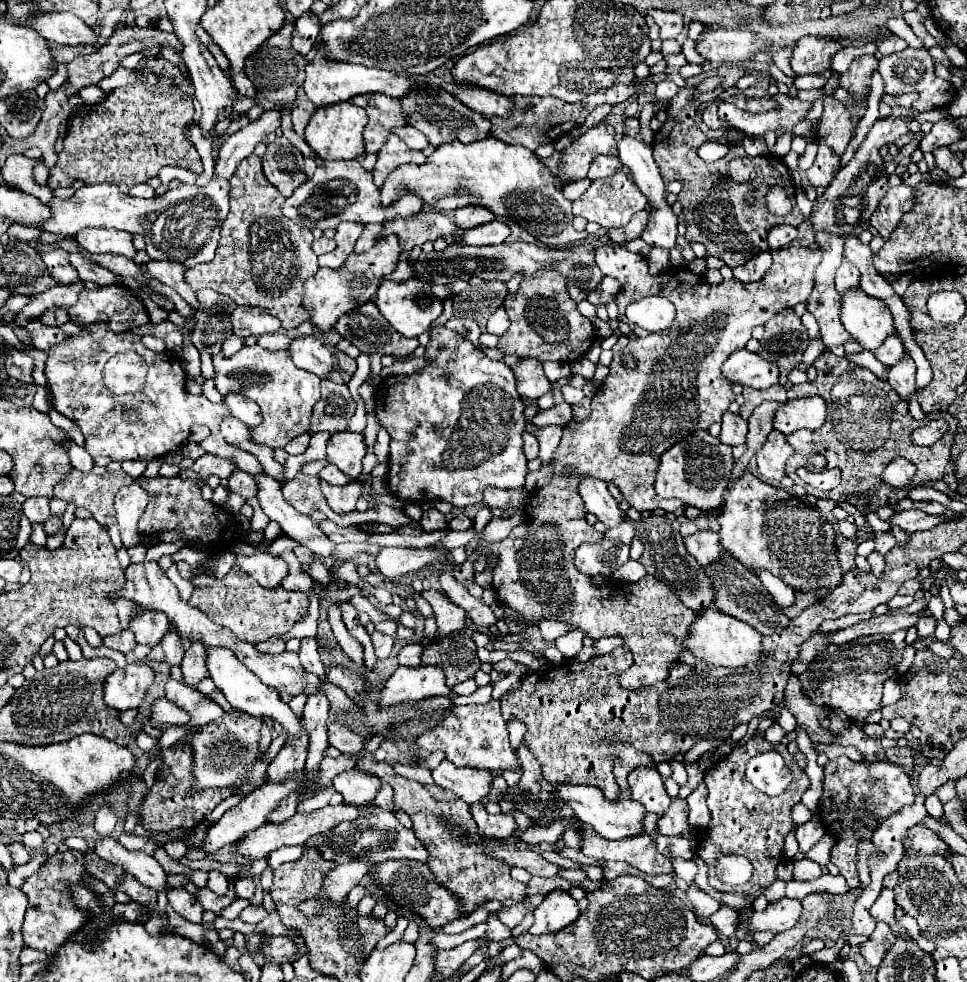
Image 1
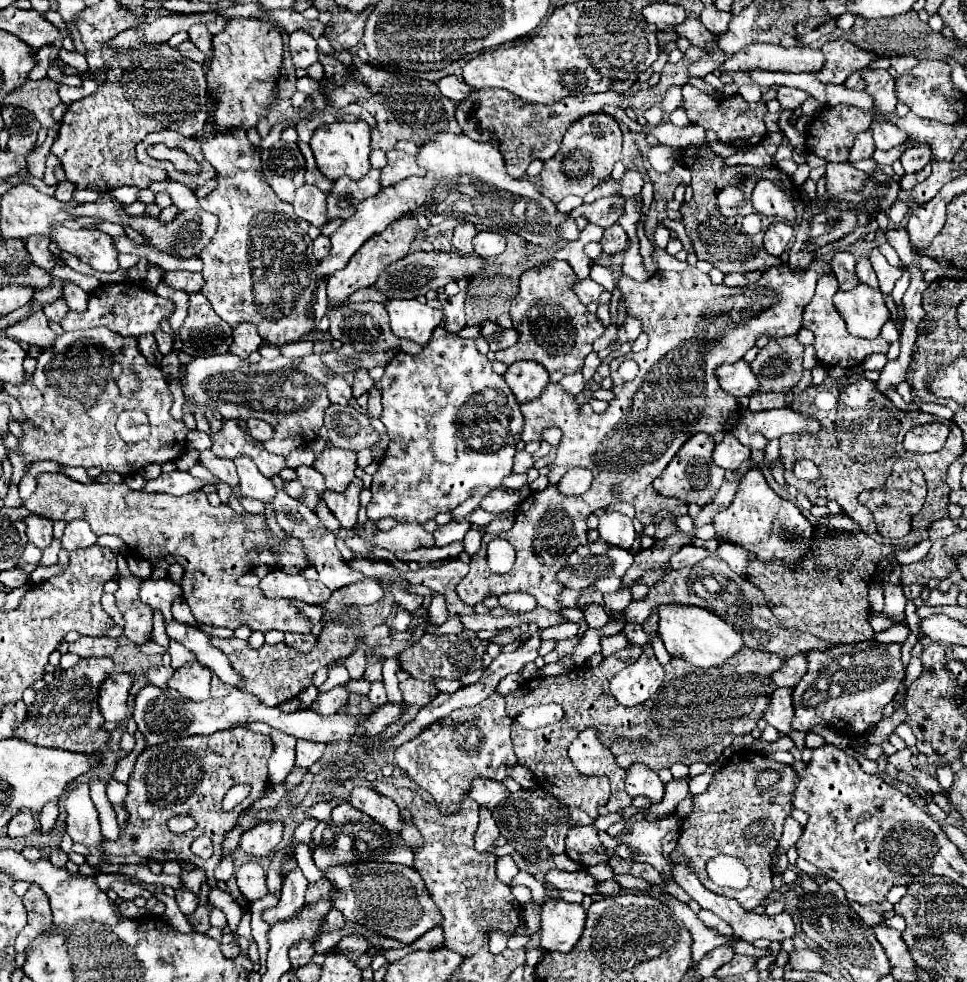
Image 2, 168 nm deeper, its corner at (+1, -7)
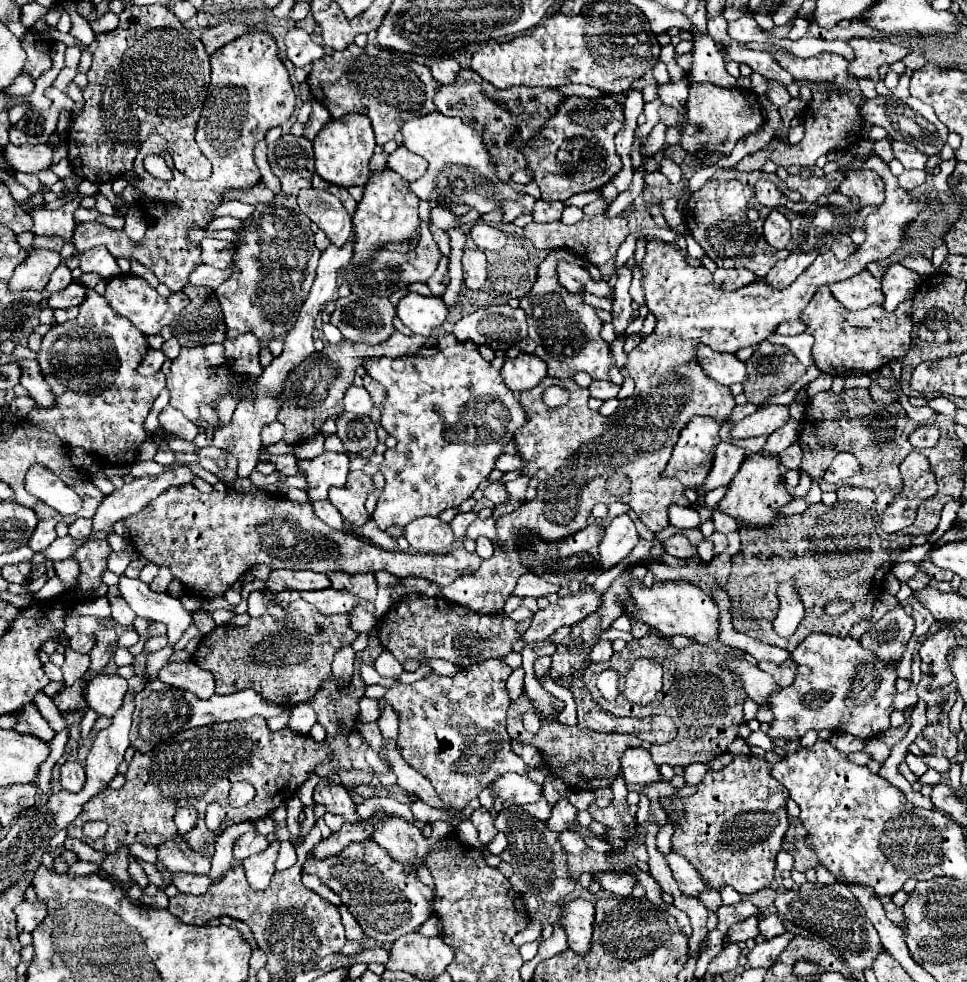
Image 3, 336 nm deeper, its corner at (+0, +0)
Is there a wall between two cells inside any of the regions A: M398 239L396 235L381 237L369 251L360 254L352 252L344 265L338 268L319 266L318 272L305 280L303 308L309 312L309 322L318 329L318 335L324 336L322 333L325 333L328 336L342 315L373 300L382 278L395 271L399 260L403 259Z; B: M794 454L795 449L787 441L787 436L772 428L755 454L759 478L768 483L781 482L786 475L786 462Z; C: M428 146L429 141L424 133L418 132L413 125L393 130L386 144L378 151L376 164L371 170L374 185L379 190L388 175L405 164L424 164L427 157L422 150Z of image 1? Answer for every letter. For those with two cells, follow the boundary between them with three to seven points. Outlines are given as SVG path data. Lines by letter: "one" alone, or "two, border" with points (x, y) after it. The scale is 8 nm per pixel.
A: one
B: one
C: two, border (393, 134), (407, 146), (421, 151)

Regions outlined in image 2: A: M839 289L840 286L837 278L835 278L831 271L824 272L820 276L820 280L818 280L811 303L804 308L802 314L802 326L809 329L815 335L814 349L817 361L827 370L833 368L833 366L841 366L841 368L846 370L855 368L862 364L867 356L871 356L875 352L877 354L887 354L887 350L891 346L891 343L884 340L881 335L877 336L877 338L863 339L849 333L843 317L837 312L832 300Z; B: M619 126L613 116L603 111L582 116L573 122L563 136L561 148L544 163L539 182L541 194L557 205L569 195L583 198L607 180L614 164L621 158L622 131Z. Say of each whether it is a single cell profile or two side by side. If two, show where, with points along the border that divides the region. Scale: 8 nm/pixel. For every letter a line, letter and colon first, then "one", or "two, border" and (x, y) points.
A: one
B: one

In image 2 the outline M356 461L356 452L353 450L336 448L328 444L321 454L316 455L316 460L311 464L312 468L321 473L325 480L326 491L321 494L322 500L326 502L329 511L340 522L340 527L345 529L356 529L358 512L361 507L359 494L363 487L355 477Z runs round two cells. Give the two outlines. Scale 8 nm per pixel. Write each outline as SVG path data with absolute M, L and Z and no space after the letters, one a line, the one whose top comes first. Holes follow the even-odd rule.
M326 446L321 454L316 455L316 460L311 464L325 480L326 490L330 492L343 492L350 482L356 480L356 452Z
M354 480L348 484L347 489L343 492L326 490L321 494L321 498L326 502L329 511L340 522L340 527L356 529L358 512L361 507L359 494L362 488L362 483L359 480Z

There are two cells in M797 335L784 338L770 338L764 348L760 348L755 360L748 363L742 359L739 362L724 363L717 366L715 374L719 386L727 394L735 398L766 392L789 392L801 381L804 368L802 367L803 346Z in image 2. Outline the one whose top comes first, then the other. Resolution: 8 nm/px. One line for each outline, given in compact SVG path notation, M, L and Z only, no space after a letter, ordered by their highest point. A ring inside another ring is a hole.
M797 335L770 338L768 344L760 348L755 360L750 362L751 372L760 383L756 394L786 393L801 381L804 349L797 338Z
M744 359L717 366L715 374L721 389L735 398L750 397L760 388L757 377L751 372L750 363Z

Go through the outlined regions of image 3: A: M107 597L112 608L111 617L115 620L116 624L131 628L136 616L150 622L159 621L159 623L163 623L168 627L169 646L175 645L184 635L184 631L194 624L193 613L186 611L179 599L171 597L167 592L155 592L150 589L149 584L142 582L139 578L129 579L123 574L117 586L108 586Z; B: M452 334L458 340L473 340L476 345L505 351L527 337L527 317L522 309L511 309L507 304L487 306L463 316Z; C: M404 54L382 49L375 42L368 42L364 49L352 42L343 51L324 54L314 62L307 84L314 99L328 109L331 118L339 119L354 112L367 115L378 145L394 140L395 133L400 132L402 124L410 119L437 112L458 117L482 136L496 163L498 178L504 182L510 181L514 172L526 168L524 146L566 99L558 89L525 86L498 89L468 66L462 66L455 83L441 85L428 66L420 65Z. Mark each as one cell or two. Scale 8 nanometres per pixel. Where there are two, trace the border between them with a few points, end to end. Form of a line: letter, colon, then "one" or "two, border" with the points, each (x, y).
A: two, border (117, 585), (121, 596), (136, 615)
B: one
C: two, border (441, 85), (434, 96), (434, 104), (438, 111)

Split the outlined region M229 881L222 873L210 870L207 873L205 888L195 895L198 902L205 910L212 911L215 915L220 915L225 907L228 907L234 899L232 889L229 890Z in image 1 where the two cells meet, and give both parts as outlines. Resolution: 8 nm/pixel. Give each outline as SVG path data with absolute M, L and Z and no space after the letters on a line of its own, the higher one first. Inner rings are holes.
M210 870L207 873L207 882L205 883L205 888L210 889L216 895L224 896L228 894L229 881L222 873L214 870Z
M201 888L200 892L195 895L198 898L198 902L205 910L212 911L215 915L220 915L225 907L228 907L234 899L234 893L232 889L228 891L227 895L219 896L208 888Z

